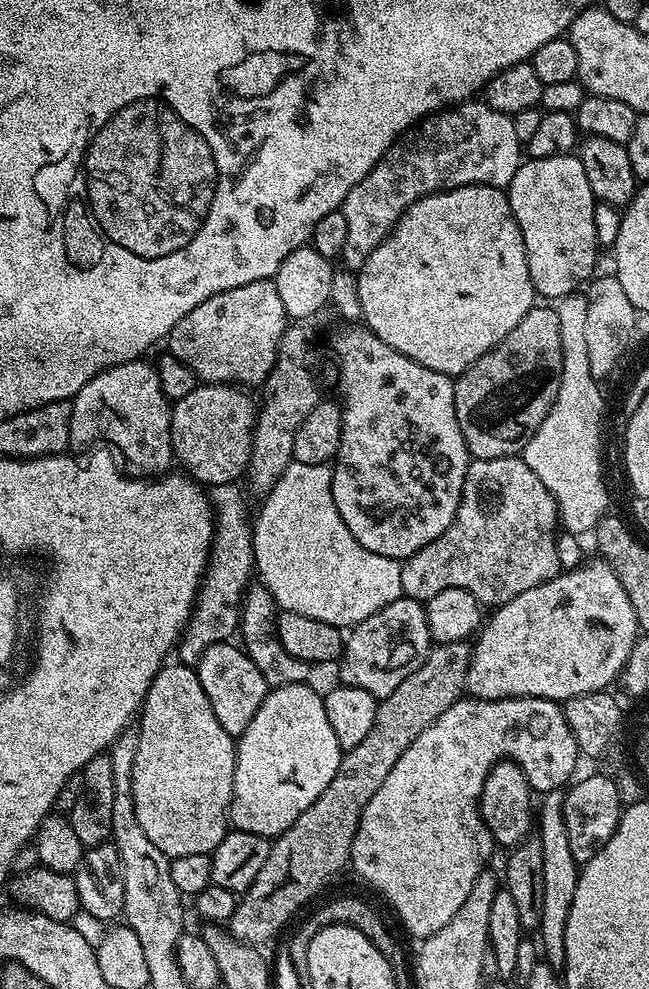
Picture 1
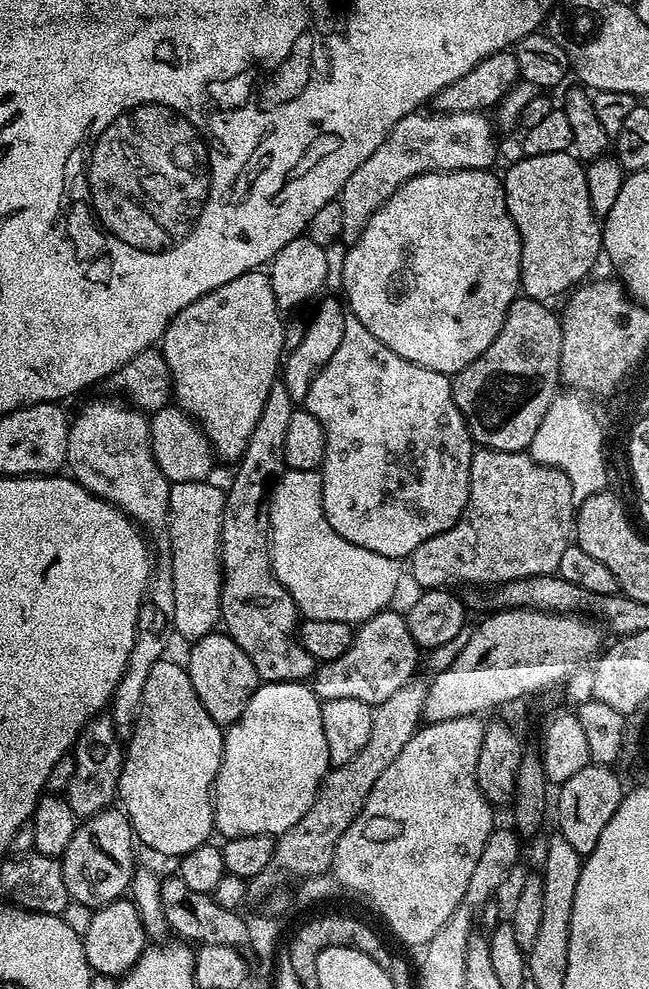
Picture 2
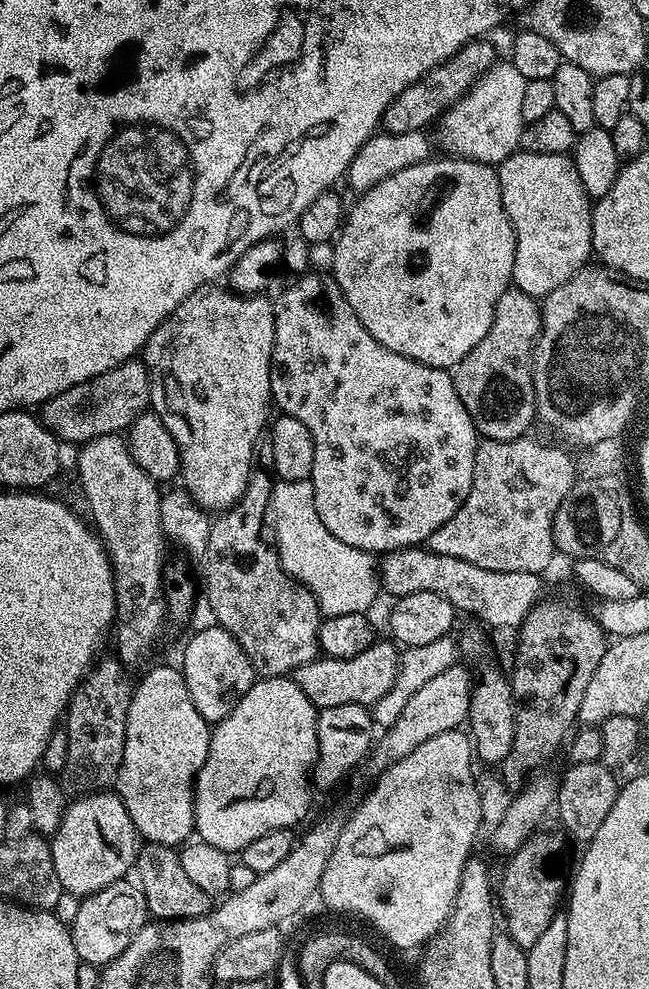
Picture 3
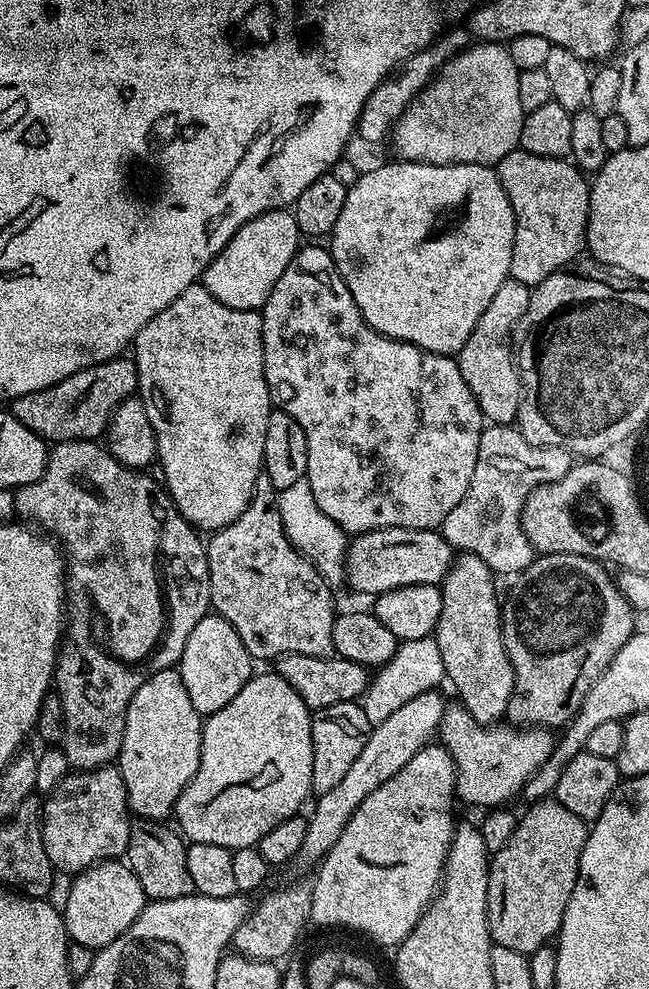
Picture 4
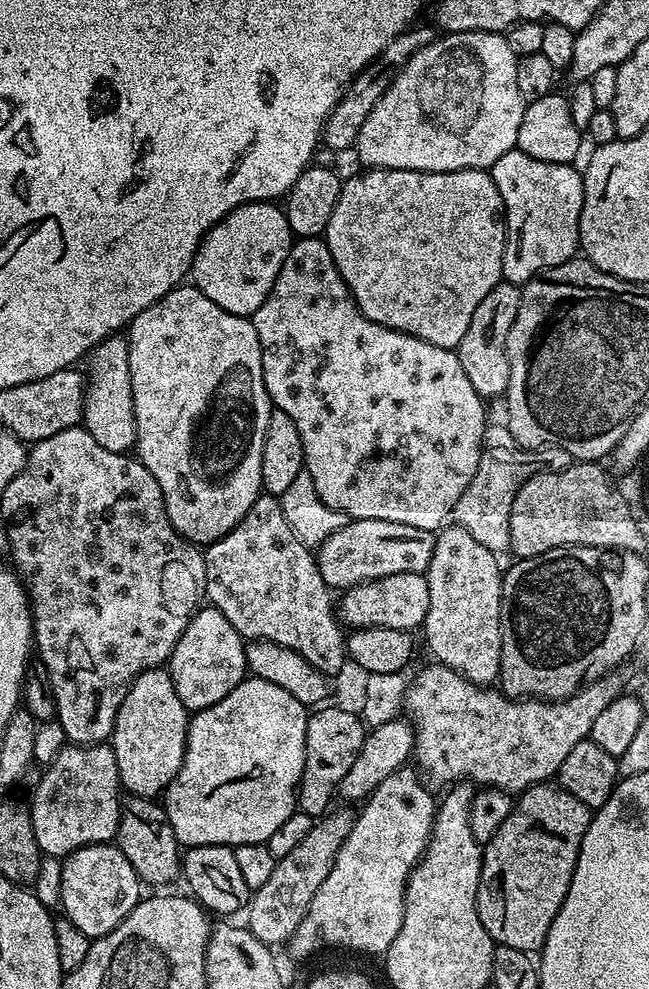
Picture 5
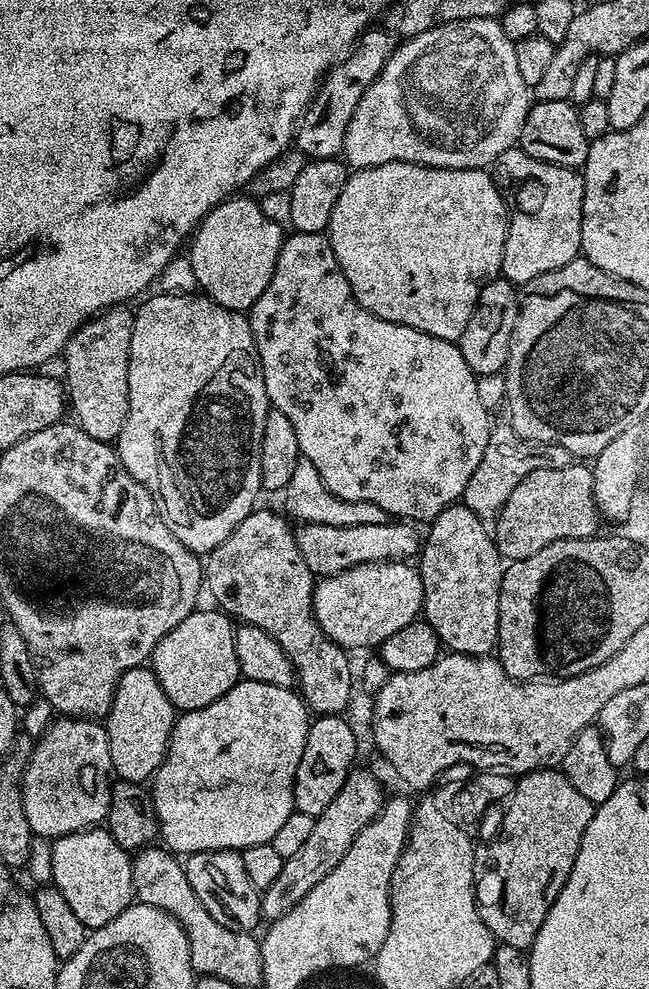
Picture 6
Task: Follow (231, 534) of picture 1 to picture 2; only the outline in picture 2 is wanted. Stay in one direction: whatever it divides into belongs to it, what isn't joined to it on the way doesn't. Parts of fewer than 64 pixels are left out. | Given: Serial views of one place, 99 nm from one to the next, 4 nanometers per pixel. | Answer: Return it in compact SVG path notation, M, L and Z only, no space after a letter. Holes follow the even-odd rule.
M207 480L178 482L169 485L168 555L172 559L172 585L174 586L173 629L180 636L195 642L213 631L221 621L220 536L226 494L222 488Z

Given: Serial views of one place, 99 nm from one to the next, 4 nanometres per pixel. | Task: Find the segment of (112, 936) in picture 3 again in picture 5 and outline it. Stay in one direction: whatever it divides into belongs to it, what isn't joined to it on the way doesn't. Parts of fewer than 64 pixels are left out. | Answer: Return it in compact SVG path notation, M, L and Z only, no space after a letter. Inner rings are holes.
M115 843L82 846L76 852L63 857L60 908L66 919L74 922L74 926L78 926L78 930L82 930L82 934L86 934L89 938L110 934L114 926L122 923L130 914L130 910L134 910L134 906L140 903L142 899L140 888L142 889L142 881L136 875L134 866L130 866L126 854L122 854L122 850L117 848Z

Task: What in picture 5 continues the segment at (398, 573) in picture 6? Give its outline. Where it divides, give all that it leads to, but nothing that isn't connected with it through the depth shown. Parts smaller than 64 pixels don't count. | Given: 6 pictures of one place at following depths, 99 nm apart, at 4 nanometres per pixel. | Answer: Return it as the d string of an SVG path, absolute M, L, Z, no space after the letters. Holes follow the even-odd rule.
M423 572L390 574L386 578L371 580L347 589L343 593L344 601L339 601L338 616L349 629L386 626L390 630L412 632L419 629L426 618L430 606L430 586Z

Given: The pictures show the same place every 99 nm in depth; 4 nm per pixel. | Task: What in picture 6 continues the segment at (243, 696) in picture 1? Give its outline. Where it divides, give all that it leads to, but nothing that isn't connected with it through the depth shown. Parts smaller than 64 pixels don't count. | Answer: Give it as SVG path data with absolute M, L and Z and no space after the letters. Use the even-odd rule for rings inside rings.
M219 610L191 612L152 651L150 667L158 678L166 698L180 712L210 706L241 679L238 654L234 650L236 628L233 621Z

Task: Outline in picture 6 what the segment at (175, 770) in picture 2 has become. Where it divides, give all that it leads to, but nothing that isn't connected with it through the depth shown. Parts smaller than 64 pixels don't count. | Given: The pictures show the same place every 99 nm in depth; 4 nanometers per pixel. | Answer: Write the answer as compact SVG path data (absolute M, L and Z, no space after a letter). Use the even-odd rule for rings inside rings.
M151 667L126 670L118 682L114 702L106 717L113 773L119 779L135 784L151 781L164 760L177 715L178 710L170 698L166 698L166 690L162 690Z

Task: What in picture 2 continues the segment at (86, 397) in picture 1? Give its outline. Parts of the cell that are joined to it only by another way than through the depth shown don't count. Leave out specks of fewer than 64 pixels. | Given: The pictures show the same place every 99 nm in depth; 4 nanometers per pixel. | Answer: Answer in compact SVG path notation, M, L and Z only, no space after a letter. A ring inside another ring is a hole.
M96 400L74 416L68 429L66 468L72 479L77 480L87 492L122 509L149 537L163 537L168 530L168 499L171 490L152 453L149 417L139 408L133 408L124 402L119 403L115 404L112 400Z

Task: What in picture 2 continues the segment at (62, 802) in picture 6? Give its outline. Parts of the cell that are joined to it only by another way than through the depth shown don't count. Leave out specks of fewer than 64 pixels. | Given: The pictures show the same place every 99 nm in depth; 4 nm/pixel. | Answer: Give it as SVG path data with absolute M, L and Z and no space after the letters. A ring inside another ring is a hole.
M105 810L81 819L74 830L74 838L70 838L70 846L66 846L64 855L59 857L69 897L94 910L121 899L132 887L132 844L132 823L123 811Z

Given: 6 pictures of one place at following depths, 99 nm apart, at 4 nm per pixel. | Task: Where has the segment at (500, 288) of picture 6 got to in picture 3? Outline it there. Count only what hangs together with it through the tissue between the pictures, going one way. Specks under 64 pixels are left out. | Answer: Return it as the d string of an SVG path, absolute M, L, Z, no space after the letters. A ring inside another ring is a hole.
M510 286L498 298L498 306L494 310L494 322L490 322L490 330L486 330L486 338L462 358L462 362L451 369L454 390L458 390L458 398L462 398L462 406L470 414L477 433L485 440L518 440L529 435L528 427L537 423L536 395L534 394L534 378L532 377L532 350L540 337L541 301L535 296L526 294L521 288Z

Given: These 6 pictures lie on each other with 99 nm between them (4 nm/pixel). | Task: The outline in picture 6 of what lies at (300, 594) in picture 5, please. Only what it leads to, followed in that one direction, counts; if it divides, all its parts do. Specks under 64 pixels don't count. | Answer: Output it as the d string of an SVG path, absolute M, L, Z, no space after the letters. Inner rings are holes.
M260 506L249 516L242 518L242 522L238 522L238 526L230 534L230 538L226 538L226 542L219 544L213 552L207 553L202 564L202 580L207 591L208 588L212 591L212 596L216 599L215 607L219 611L237 621L266 630L266 634L270 634L270 638L274 638L274 642L278 642L278 646L286 650L296 671L298 691L309 709L316 716L338 716L345 711L351 697L354 668L352 672L352 664L348 661L349 653L339 648L324 633L322 626L318 626L312 609L312 571L310 566L306 566L302 554L298 554L298 542L293 527L289 527L284 522L285 517L281 516Z

